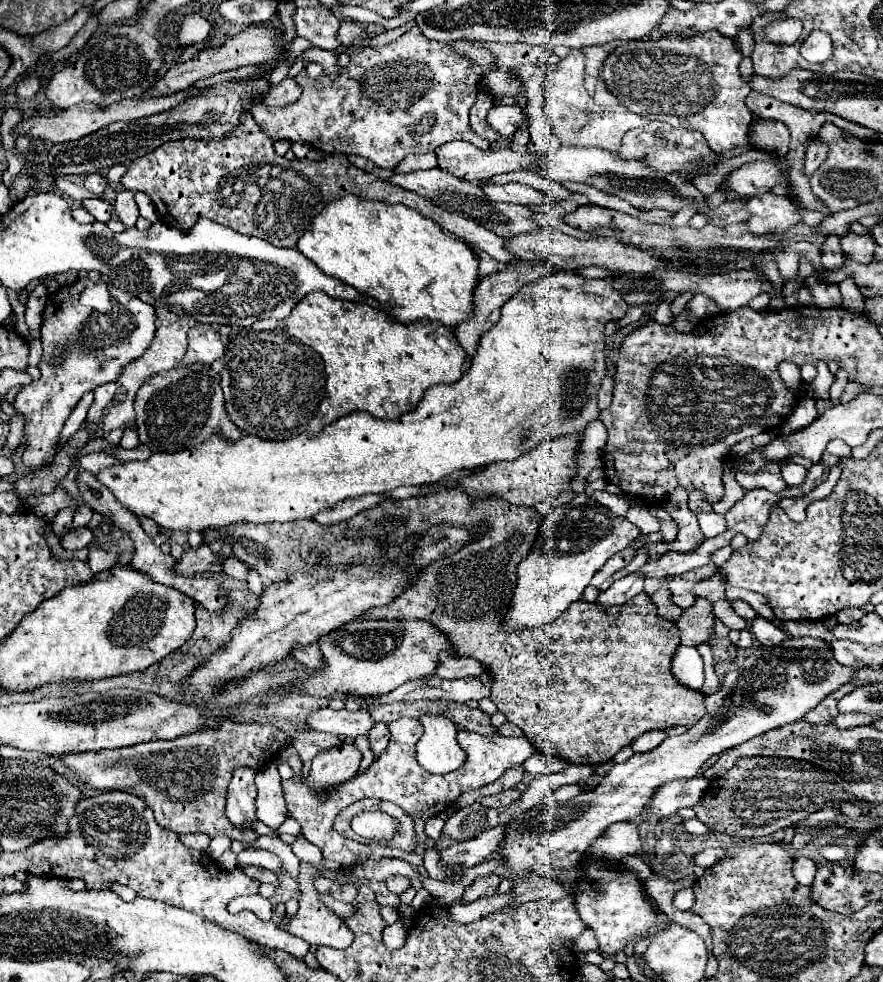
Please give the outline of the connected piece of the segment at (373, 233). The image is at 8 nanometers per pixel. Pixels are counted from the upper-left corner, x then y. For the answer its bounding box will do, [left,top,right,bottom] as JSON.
[298,196,480,328]

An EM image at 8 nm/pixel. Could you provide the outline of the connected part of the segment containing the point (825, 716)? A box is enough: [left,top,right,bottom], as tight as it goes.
[806,682,856,724]

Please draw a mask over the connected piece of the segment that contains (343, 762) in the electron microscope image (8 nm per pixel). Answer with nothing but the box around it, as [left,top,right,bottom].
[306,744,362,796]

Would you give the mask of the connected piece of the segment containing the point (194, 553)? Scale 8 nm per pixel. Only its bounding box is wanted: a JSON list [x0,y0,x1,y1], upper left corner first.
[174,544,222,576]

